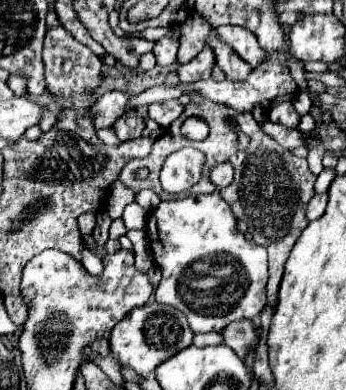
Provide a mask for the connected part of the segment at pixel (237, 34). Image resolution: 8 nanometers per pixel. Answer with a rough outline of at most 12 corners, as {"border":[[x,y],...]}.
{"border":[[217,27],[219,39],[251,67],[267,61],[255,35],[243,27]]}

